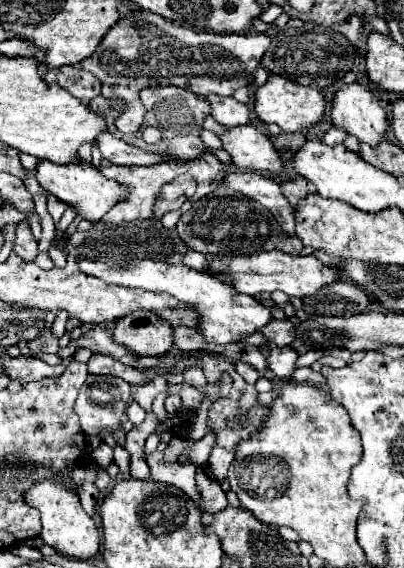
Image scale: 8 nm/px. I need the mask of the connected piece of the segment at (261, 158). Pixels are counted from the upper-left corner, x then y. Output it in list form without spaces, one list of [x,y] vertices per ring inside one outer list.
[[[254,126],[228,128],[226,134],[220,136],[224,150],[230,152],[234,166],[242,172],[284,172],[282,158],[272,142]]]

